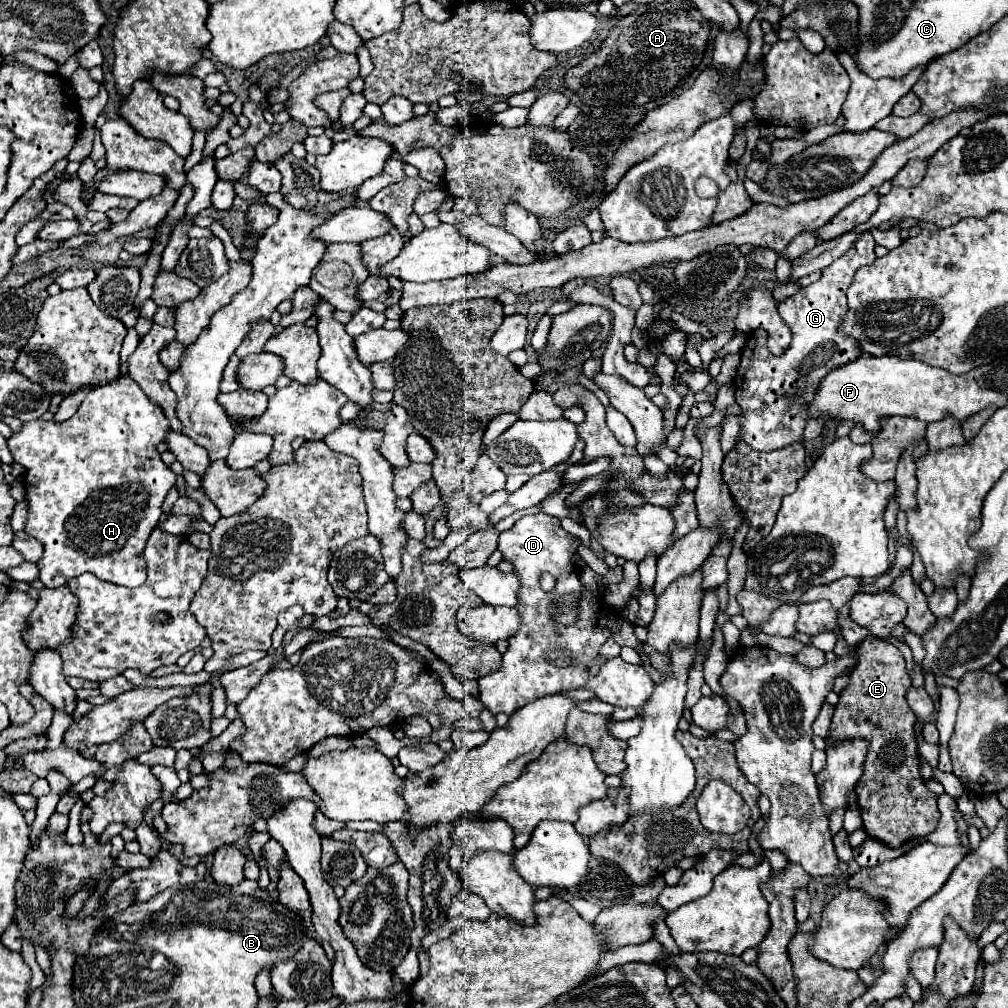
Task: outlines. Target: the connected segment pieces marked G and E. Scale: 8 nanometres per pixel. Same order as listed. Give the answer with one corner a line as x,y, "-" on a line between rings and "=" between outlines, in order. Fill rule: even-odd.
863,232
849,252
845,252
823,270
817,282
801,288
777,306
781,318
793,332
791,346
785,350
785,354
773,356
769,352
765,330
755,330
749,334
747,344
741,352
741,366
737,368
735,376
739,382
733,382
733,386
737,390
735,400
741,406
741,430
737,438
747,442
753,450
771,452
799,442
807,422
807,406
813,400
823,376
831,368
845,366
861,356
859,346
851,338
839,336
837,326
847,312
845,292
855,272
877,258
873,248
875,240
871,232
=
869,636
857,646
857,666
849,678
851,678
851,684
839,696
839,704
835,706
827,742
841,742
841,740
851,740
851,738
869,740
869,752
867,752
867,760
863,766
863,776
855,786
863,826
871,838
881,840
889,848
901,848
911,838
929,836
937,828
937,820
939,820
937,794
933,794
925,786
919,774
919,756
917,756
915,730
913,730
917,718
915,714
911,714
911,708
907,706
907,700
905,700
905,692
911,686
905,658
899,652
899,648
893,646
891,642

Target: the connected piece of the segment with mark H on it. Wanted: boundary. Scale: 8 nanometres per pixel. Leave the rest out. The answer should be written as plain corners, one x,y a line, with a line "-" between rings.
121,376
115,384
91,390
67,422
57,424
41,418
25,422
23,430
7,440
15,462
25,468
29,510
25,532
43,544
43,558
39,558
37,568
39,580
47,588
57,588
85,572
95,574
103,582
129,588
145,582
147,564
143,550
163,514
163,500
175,484
175,474
161,462
157,452
157,444
163,442
167,430
169,422
163,418
163,410
131,378

